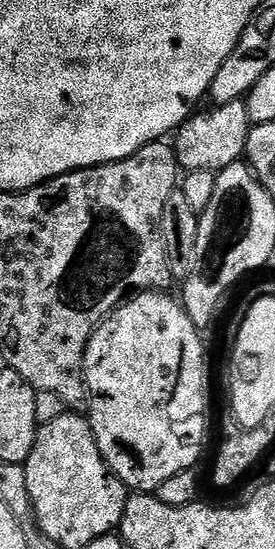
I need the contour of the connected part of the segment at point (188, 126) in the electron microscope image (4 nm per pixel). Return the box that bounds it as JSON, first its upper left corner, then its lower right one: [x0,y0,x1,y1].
[174,99,253,173]

